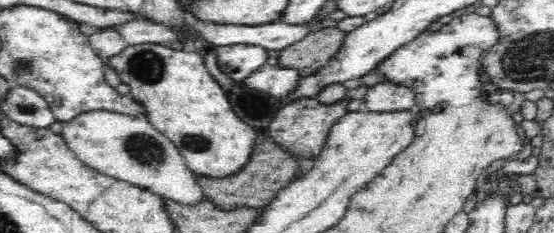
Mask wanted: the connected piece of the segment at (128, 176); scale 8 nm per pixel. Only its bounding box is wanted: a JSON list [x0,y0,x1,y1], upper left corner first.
[61,110,209,206]

